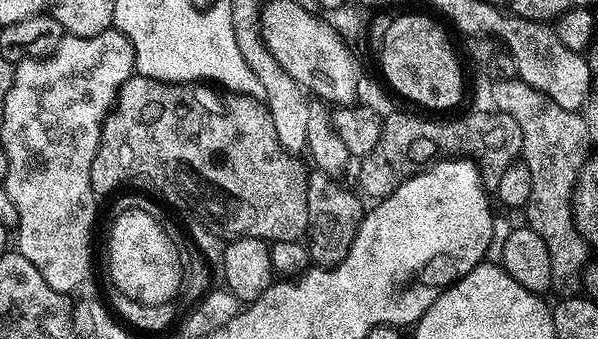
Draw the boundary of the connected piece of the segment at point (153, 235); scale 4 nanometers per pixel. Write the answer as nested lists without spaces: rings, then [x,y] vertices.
[[[141,206],[118,213],[108,232],[107,279],[118,286],[126,298],[134,298],[134,302],[167,304],[179,297],[180,248],[171,240],[164,224]]]

